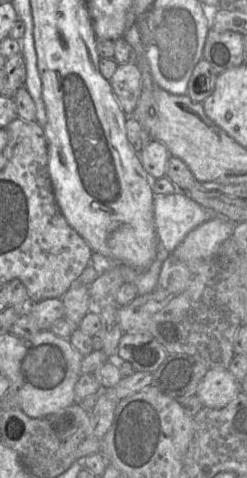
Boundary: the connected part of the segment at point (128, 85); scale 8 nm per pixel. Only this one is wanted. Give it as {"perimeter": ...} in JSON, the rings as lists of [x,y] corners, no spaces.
{"perimeter":[[[119,64],[109,80],[113,93],[127,116],[134,113],[141,93],[141,73],[136,64]]]}

